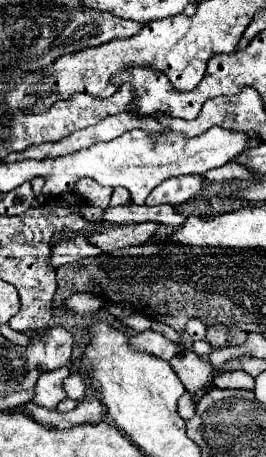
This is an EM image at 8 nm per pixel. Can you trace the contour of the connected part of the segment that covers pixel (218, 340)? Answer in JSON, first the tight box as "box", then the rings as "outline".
{"box":[205,326,231,350],"outline":[[[215,326],[207,328],[207,336],[205,336],[205,340],[209,342],[211,350],[231,346],[231,344],[229,344],[229,332],[227,332],[223,326],[219,326],[219,328],[215,328]]]}

